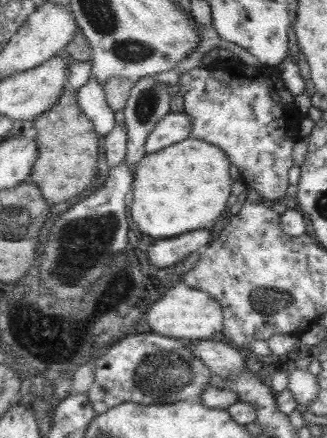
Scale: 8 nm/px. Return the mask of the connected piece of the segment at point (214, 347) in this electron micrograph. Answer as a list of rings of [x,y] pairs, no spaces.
[[[198,339],[193,340],[190,346],[202,359],[206,367],[210,367],[210,371],[214,375],[222,376],[222,379],[234,379],[240,375],[240,371],[244,368],[244,357],[240,352],[223,340]]]

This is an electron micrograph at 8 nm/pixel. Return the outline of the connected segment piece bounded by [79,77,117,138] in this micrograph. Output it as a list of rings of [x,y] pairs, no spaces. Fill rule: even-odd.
[[[96,77],[79,89],[82,110],[93,119],[97,131],[105,138],[116,128],[116,111],[110,106],[105,85]]]

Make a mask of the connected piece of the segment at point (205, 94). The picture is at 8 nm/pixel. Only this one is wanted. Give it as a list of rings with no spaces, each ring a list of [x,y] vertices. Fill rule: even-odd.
[[[235,58],[231,60],[215,60],[211,63],[211,69],[187,70],[180,79],[180,94],[184,96],[185,111],[194,119],[192,138],[198,138],[206,142],[214,143],[221,147],[228,155],[229,162],[232,162],[240,171],[240,187],[256,190],[268,203],[279,202],[286,195],[288,188],[288,170],[293,166],[292,148],[300,138],[301,132],[298,130],[300,115],[294,106],[294,95],[284,86],[282,79],[276,74],[262,74],[264,66],[244,65],[244,72],[238,71],[239,61]],[[260,76],[268,78],[270,86],[266,84],[268,92],[256,92],[258,98],[252,100],[256,94],[252,94],[250,86],[254,80],[256,86],[260,86]]]

